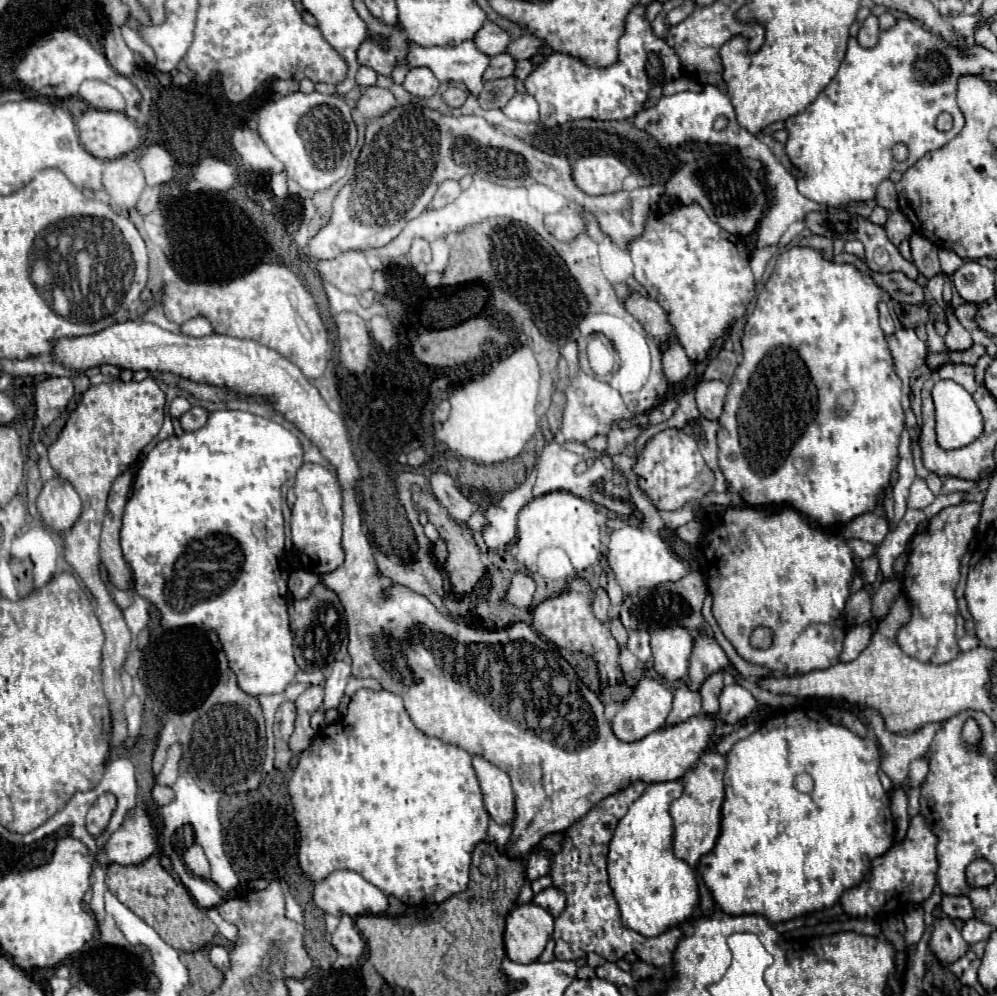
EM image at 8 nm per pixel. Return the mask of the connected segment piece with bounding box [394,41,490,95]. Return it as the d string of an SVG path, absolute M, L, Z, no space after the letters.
M464 41L464 43L456 45L456 47L430 47L430 49L410 45L410 53L408 53L406 65L400 65L398 69L394 69L394 83L402 83L404 75L412 67L428 67L428 69L432 69L432 73L436 75L438 81L456 83L456 81L462 79L462 83L468 87L468 91L472 95L480 95L482 87L484 87L484 79L482 77L484 77L484 71L486 71L488 65L490 65L490 57L486 53L482 53L476 47L474 41Z

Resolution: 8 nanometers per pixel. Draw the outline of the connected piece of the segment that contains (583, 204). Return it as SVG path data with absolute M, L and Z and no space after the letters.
M416 103L396 105L382 117L368 123L364 147L356 161L356 177L346 183L336 199L334 213L326 227L308 243L312 259L334 259L344 251L364 251L388 245L408 221L416 219L432 201L438 185L446 179L482 173L492 179L506 181L508 187L542 183L564 195L570 205L592 213L600 229L622 249L644 231L644 219L650 207L664 195L662 185L650 185L634 191L618 191L616 195L586 195L572 177L572 165L562 155L550 155L526 145L516 135L506 135L482 117L444 115Z

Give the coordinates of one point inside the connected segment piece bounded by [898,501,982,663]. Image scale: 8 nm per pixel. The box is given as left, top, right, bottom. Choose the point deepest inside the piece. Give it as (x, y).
(933, 570)

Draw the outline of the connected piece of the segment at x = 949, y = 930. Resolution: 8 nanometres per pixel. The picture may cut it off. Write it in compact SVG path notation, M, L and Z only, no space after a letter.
M940 917L934 923L930 949L944 963L954 963L968 951L968 943L962 939L960 929L948 917Z

